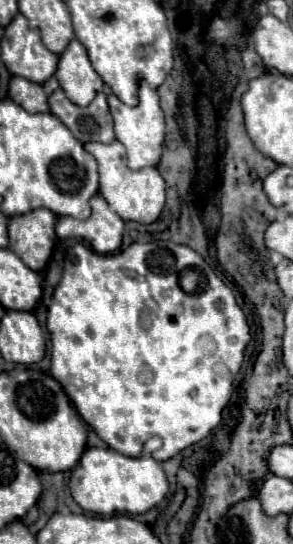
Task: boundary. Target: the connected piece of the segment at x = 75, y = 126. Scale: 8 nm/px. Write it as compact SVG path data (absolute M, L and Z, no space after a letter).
M57 89L53 95L49 95L49 107L55 117L61 119L61 123L81 141L101 141L111 143L115 139L113 135L113 119L107 107L105 93L97 93L97 97L87 107L79 107L71 103L61 89Z

